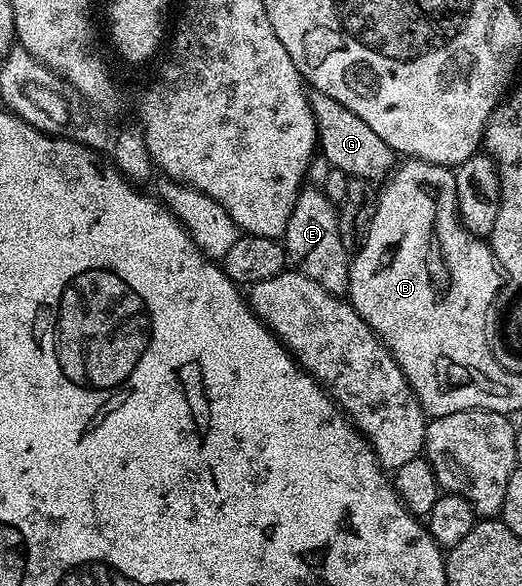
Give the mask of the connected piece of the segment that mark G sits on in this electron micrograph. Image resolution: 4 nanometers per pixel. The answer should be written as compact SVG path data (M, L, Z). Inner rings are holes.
M318 91L311 96L311 100L316 138L322 155L324 151L325 164L358 179L387 179L398 163L398 156L390 149L390 145L386 145L386 141L382 141L382 137L378 137L378 133L374 133L374 129L370 129L362 117L358 117L358 113L350 113L350 109L334 101L334 97L326 97L326 93Z

